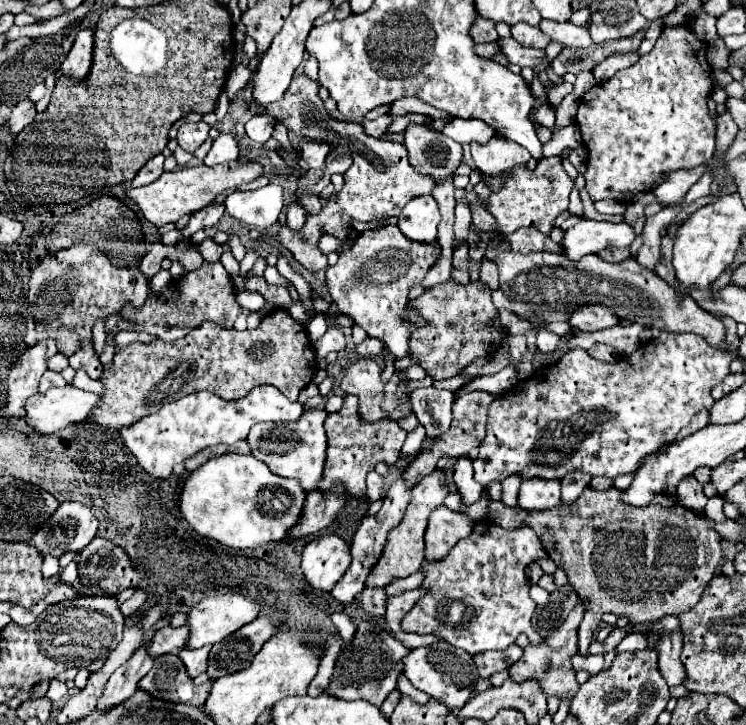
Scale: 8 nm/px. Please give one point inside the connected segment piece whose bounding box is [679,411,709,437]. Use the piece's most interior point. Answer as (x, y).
(700, 420)

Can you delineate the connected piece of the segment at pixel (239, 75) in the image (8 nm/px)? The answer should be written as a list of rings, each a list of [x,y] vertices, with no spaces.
[[[239,65],[233,73],[231,73],[231,77],[229,77],[229,85],[227,85],[227,93],[233,97],[239,89],[243,89],[245,85],[247,85],[247,81],[251,79],[251,67],[249,65]]]

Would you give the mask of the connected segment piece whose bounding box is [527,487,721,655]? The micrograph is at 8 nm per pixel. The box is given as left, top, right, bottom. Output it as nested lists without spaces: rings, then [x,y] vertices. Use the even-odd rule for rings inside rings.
[[[585,489],[583,495],[573,503],[573,505],[557,505],[557,509],[547,509],[547,511],[531,511],[529,517],[527,517],[527,525],[539,533],[545,549],[547,549],[547,555],[557,563],[557,567],[561,567],[565,573],[567,573],[567,579],[569,579],[569,585],[577,591],[577,595],[581,597],[581,601],[585,601],[585,614],[579,625],[579,653],[581,655],[587,655],[587,647],[589,643],[593,641],[594,631],[601,621],[603,614],[611,612],[617,617],[627,617],[631,623],[639,625],[639,623],[653,623],[653,621],[659,621],[661,617],[665,615],[681,615],[685,611],[689,611],[693,605],[697,605],[705,585],[713,579],[715,571],[717,571],[717,565],[721,561],[721,545],[719,545],[719,535],[709,527],[709,519],[705,515],[697,515],[693,513],[691,509],[685,509],[675,497],[671,495],[665,495],[665,493],[659,493],[651,505],[647,505],[647,509],[629,509],[629,505],[621,505],[619,501],[619,495],[621,491],[617,489],[607,489],[607,491],[595,491],[595,489]]]

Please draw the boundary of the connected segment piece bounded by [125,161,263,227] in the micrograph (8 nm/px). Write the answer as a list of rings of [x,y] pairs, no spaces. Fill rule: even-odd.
[[[233,161],[233,163],[223,163],[223,165],[215,165],[215,167],[181,167],[179,171],[169,171],[163,173],[161,179],[153,181],[151,185],[145,187],[129,187],[125,191],[125,195],[139,207],[139,211],[145,215],[145,219],[149,223],[153,223],[155,227],[163,227],[165,223],[175,223],[179,217],[187,215],[187,213],[195,213],[203,207],[207,207],[215,195],[233,189],[241,183],[249,183],[257,177],[261,177],[263,173],[263,165],[259,163],[241,163],[241,161]]]

